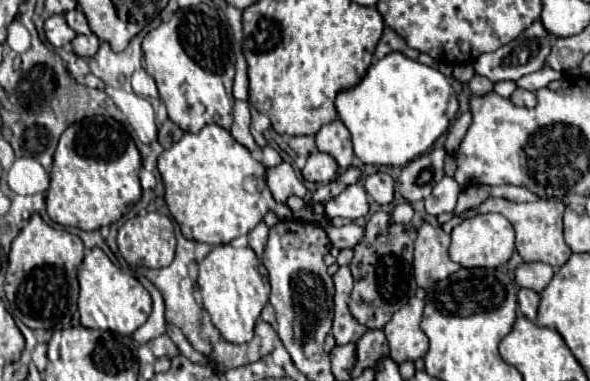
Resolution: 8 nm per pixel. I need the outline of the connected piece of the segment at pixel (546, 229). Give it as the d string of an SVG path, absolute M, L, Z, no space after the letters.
M487 198L477 210L469 210L463 214L463 218L473 216L473 214L483 214L483 212L499 212L503 214L515 228L517 234L517 252L525 262L545 262L559 270L563 262L571 256L571 248L563 240L563 210L565 206L559 200L537 200L537 202L509 202L503 198Z

